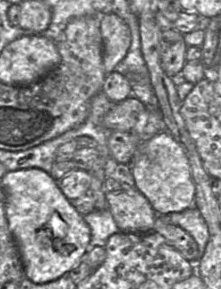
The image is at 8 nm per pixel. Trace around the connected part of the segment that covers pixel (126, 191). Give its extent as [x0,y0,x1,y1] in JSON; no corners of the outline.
[105,185,157,233]

